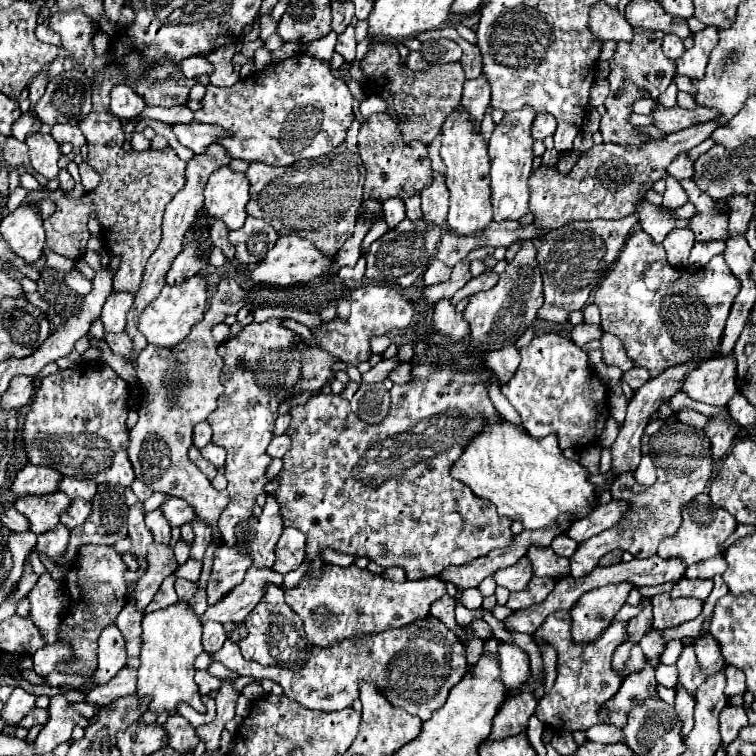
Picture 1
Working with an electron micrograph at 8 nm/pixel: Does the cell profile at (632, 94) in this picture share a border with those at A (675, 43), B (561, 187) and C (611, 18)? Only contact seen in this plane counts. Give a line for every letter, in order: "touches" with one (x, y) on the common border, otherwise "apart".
A: touches (664, 53)
B: touches (624, 145)
C: touches (630, 39)

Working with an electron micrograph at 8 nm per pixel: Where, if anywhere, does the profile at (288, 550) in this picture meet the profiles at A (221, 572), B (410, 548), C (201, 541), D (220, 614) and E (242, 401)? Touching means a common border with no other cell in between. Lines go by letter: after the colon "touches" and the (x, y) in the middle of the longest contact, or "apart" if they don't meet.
A: apart
B: touches (303, 533)
C: apart
D: touches (277, 572)
E: apart

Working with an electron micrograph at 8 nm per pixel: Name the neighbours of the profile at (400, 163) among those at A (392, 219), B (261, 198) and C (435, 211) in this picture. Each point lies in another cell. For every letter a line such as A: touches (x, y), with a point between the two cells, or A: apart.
A: touches (393, 197)
B: touches (363, 164)
C: touches (428, 183)

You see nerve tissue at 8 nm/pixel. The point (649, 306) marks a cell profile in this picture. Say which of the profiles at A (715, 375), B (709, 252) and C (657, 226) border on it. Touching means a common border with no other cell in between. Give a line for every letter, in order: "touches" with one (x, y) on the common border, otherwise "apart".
A: touches (712, 357)
B: touches (712, 258)
C: touches (650, 235)

